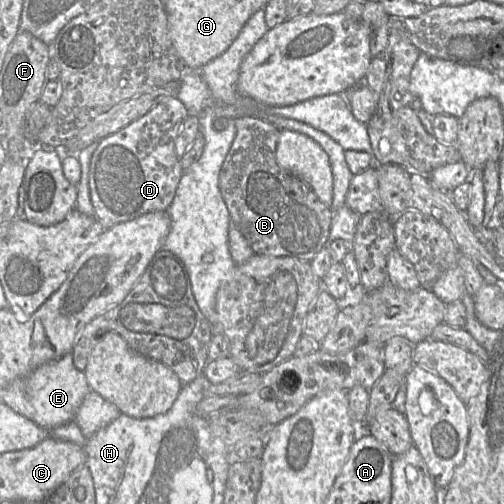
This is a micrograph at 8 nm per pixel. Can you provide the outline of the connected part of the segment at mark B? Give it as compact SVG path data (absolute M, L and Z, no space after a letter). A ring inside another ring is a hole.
M243 116L235 119L235 125L236 136L219 175L219 187L230 219L255 255L287 256L310 263L323 247L328 246L332 209L321 202L301 178L278 165L276 148L280 130L273 123L255 116Z

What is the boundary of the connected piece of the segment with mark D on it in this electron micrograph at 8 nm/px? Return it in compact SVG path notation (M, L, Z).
M177 97L165 98L158 105L154 106L147 114L133 121L118 132L109 135L98 142L97 148L94 151L89 170L89 189L91 202L94 208L95 218L101 223L105 230L122 222L134 220L146 213L155 211L167 211L174 199L176 189L183 175L180 158L175 153L175 140L180 133L180 130L188 117L188 112L184 104Z

